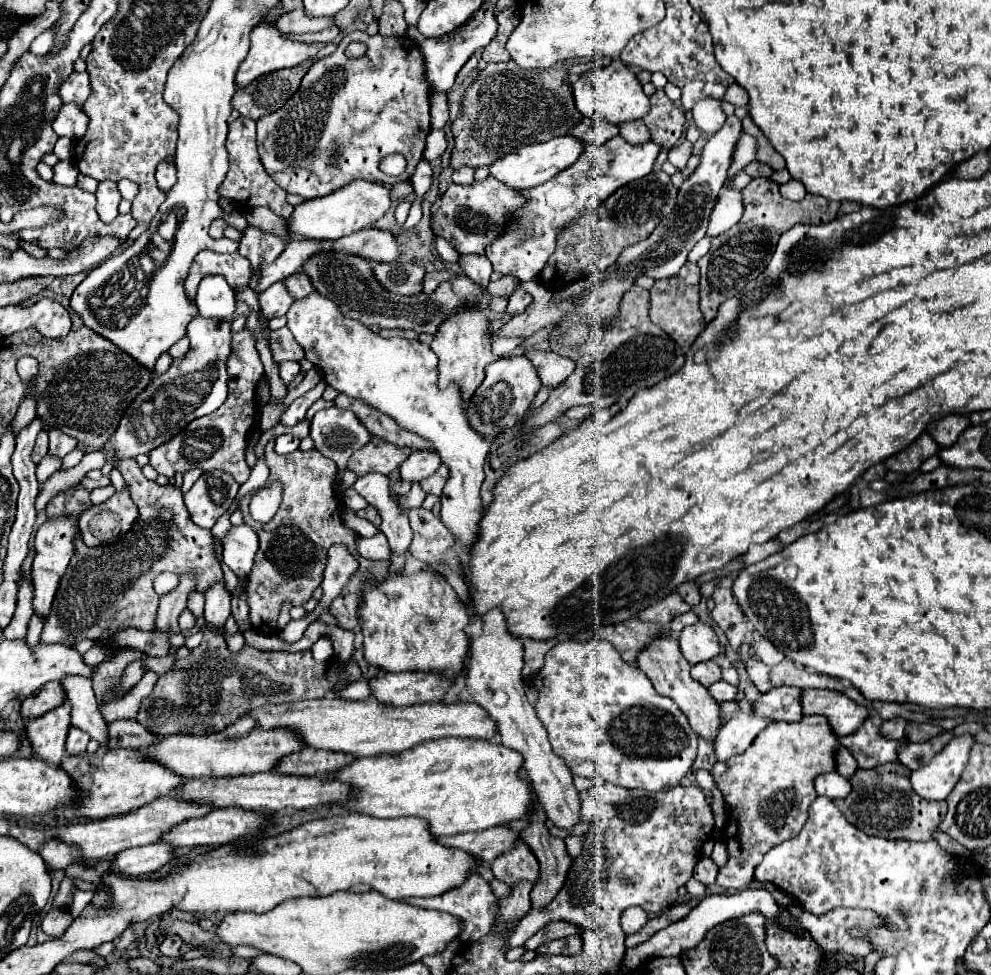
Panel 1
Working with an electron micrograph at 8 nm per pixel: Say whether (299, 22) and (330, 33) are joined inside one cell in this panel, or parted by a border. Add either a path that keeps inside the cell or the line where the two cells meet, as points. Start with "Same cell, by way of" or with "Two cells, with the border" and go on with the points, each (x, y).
Two cells, with the border (284, 34), (305, 34), (306, 32), (319, 32), (320, 30), (325, 30), (326, 28), (330, 28), (330, 26), (335, 25)

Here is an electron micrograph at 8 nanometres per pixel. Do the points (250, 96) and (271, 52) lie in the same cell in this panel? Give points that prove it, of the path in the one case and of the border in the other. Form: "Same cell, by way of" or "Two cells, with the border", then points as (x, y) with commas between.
Two cells, with the border (237, 89), (246, 88), (254, 80), (270, 72), (284, 68), (293, 68), (304, 60), (314, 59)

